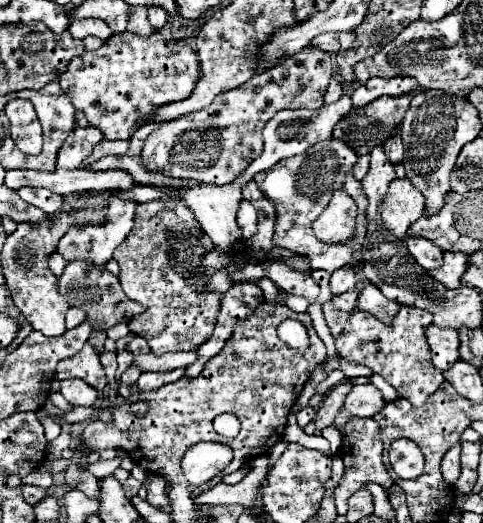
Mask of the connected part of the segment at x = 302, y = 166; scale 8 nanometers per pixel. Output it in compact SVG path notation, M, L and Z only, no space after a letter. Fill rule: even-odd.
M331 138L327 142L321 142L321 144L307 148L299 156L291 156L291 158L277 162L271 170L265 170L265 172L253 176L259 190L263 192L265 198L269 198L273 202L275 212L277 212L273 246L287 248L289 252L299 254L299 256L309 256L309 264L311 264L313 270L335 272L335 270L343 268L345 264L355 266L355 272L359 270L359 266L363 262L363 258L361 258L363 240L365 240L365 234L367 234L365 208L367 208L369 202L367 202L367 196L365 196L361 182L357 182L353 178L351 170L353 170L355 162L357 162L357 154L343 140ZM335 190L353 192L353 200L357 205L357 218L355 236L346 243L331 246L331 244L321 244L313 236L311 224L327 208L331 194ZM353 254L357 254L355 260L353 260Z

